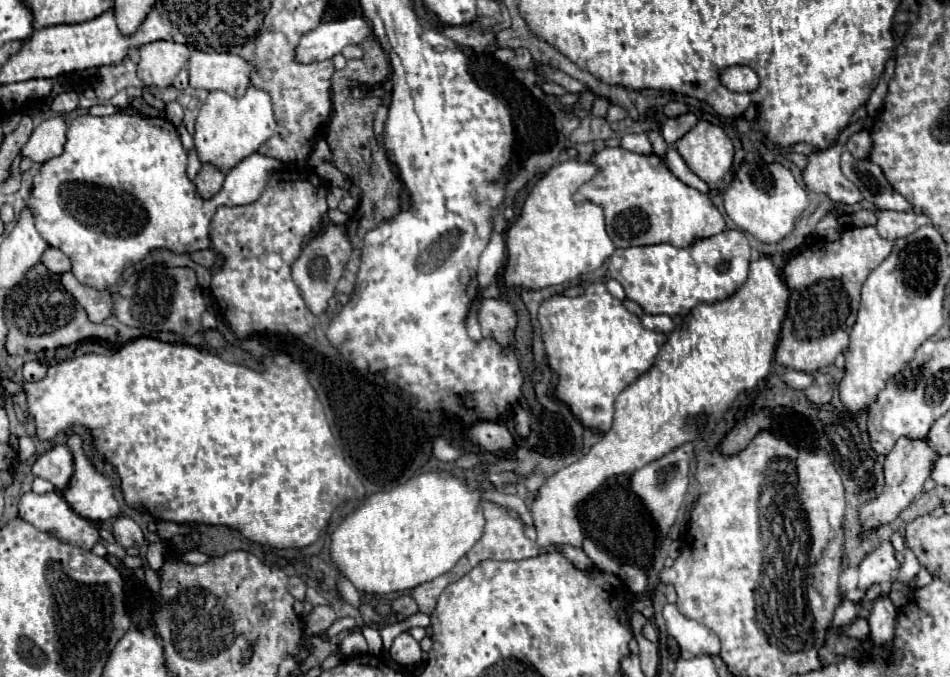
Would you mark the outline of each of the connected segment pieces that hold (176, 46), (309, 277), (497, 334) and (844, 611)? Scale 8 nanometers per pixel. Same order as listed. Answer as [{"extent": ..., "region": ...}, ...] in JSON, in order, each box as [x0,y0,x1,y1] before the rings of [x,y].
[{"extent":[138,41,188,87],"region":[[[156,41],[138,49],[138,79],[146,87],[168,87],[188,61],[188,47],[172,41]]]},{"extent":[292,225,352,315],"region":[[[330,225],[324,233],[316,235],[306,245],[306,249],[300,255],[300,259],[296,259],[296,263],[292,265],[292,279],[298,285],[304,303],[308,305],[308,309],[314,315],[320,315],[320,313],[326,311],[330,297],[334,297],[336,283],[338,283],[338,279],[340,279],[340,275],[344,271],[344,265],[346,265],[350,253],[352,253],[352,245],[350,245],[350,241],[346,237],[344,227]]]},{"extent":[478,299,516,347],"region":[[[484,299],[478,319],[484,337],[494,337],[502,347],[512,341],[512,331],[516,329],[516,311],[512,303],[504,299]]]},{"extent":[832,599,856,627],"region":[[[844,599],[844,601],[836,607],[832,623],[834,623],[834,627],[844,627],[844,625],[848,625],[848,623],[852,621],[854,615],[856,615],[856,605],[854,605],[852,601]]]}]

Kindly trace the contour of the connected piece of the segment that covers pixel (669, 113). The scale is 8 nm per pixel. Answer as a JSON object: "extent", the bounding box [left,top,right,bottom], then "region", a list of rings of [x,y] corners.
{"extent":[662,101,686,117],"region":[[[668,101],[664,107],[662,107],[662,113],[666,117],[676,117],[676,115],[682,115],[686,113],[686,105],[682,101]]]}

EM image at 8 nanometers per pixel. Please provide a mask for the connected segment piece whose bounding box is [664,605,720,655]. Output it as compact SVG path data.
M664 605L664 619L668 633L678 641L682 651L708 651L710 655L720 653L718 635L712 629L686 619L676 605Z

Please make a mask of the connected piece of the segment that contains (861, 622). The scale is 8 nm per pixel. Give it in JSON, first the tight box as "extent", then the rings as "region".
{"extent":[844,618,869,640],"region":[[[864,618],[857,619],[852,626],[847,627],[844,630],[844,633],[852,638],[856,638],[858,640],[866,640],[869,637],[869,624],[868,620]]]}

